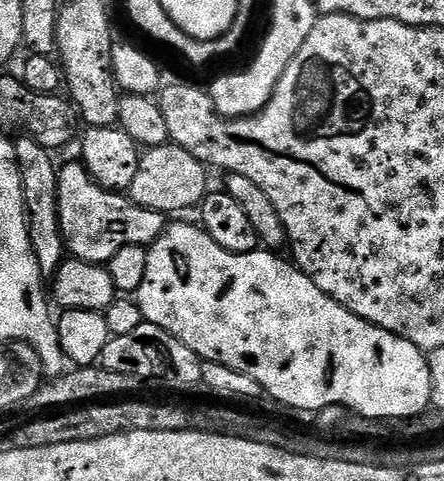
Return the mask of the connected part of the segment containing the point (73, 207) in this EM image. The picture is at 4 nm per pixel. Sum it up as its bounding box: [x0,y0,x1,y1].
[59,163,165,265]

